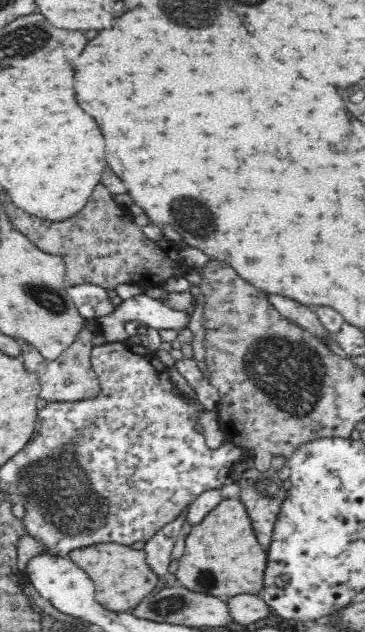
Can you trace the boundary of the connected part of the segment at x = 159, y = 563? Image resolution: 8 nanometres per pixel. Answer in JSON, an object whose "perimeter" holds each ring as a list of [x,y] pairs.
{"perimeter":[[[183,513],[145,542],[143,551],[146,553],[147,563],[158,577],[164,576],[168,572],[168,566],[173,560],[172,548],[174,548],[174,543],[185,520],[186,515]]]}

